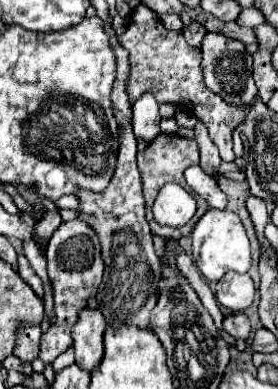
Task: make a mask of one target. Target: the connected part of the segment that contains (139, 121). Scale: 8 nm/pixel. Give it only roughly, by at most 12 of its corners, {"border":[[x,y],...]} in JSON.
{"border":[[151,94],[133,104],[133,134],[147,146],[159,136],[159,104]]}

